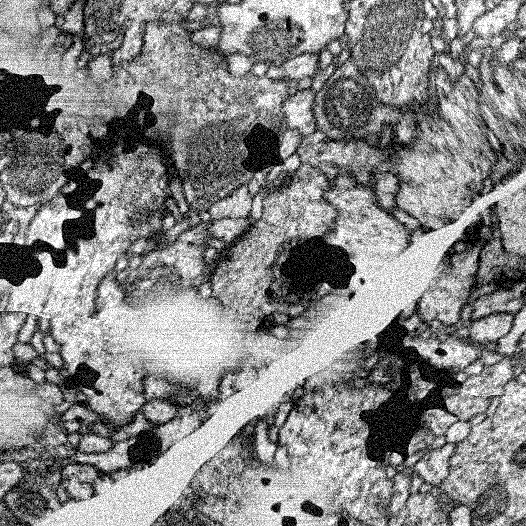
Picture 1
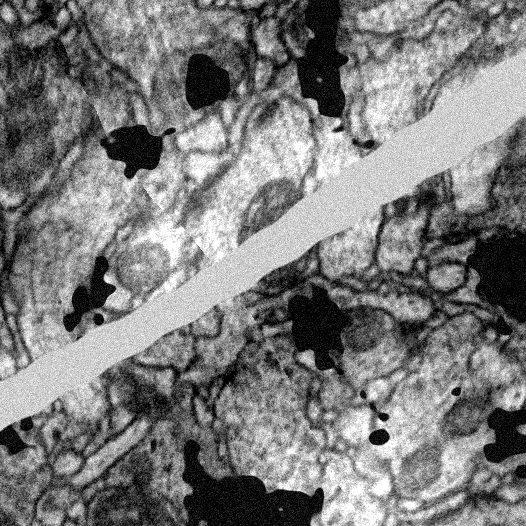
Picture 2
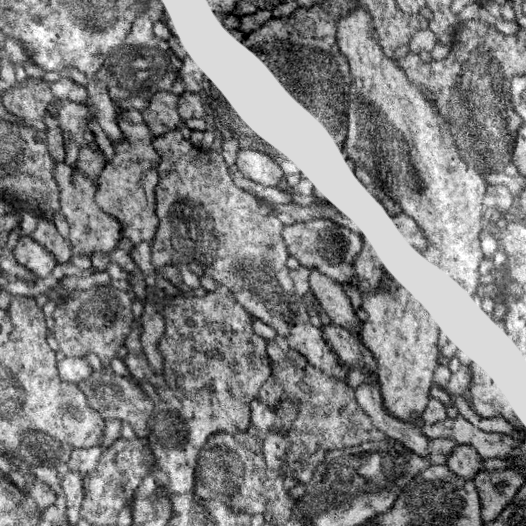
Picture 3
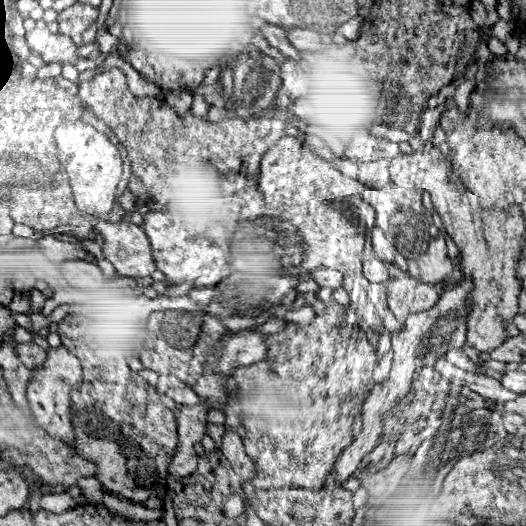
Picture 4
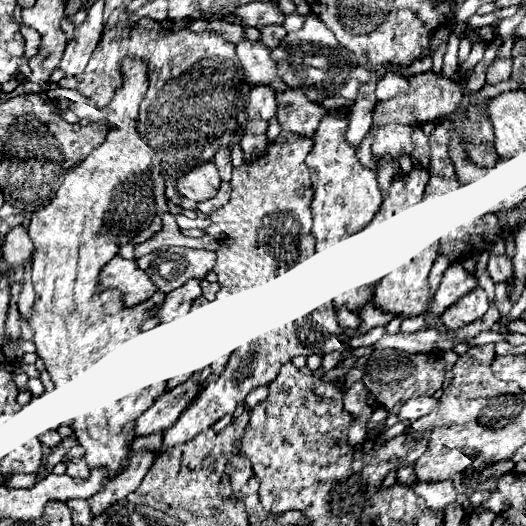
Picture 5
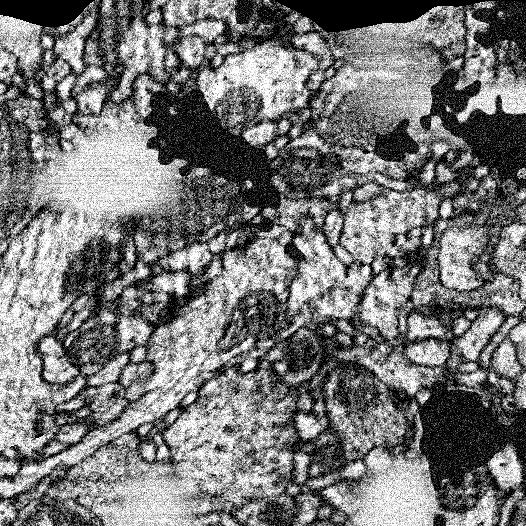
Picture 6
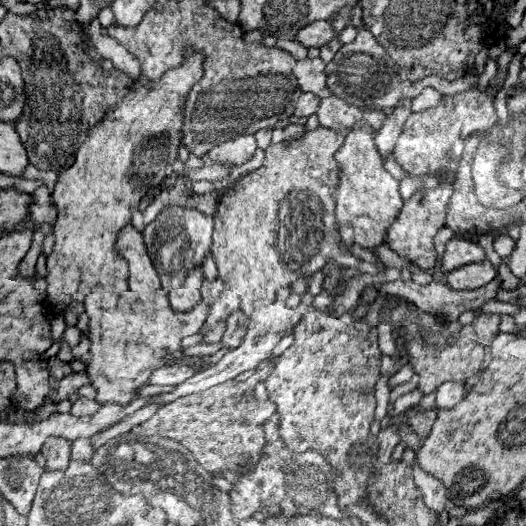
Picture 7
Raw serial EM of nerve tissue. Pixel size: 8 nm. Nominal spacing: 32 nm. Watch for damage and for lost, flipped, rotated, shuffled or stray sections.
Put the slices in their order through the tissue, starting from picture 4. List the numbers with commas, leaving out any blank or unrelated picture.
4, 2, 1, 6, 7, 5, 3

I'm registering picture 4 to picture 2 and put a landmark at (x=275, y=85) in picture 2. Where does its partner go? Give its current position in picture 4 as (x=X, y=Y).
(x=292, y=125)

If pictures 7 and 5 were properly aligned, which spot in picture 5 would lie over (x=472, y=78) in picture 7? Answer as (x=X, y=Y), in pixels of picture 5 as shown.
(x=425, y=57)

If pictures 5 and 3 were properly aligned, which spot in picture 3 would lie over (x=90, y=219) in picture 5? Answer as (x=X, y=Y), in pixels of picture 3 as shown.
(x=425, y=174)

